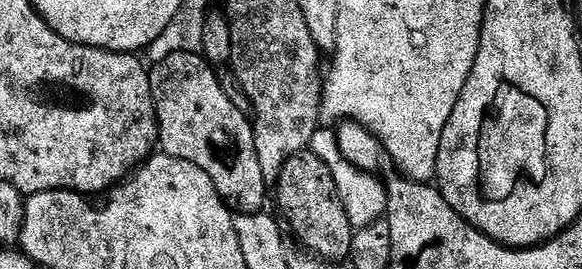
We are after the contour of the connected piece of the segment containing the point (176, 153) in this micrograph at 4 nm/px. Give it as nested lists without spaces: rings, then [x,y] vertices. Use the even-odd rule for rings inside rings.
[[[176,52],[163,62],[152,65],[149,73],[153,109],[157,111],[157,139],[162,153],[171,158],[179,158],[199,166],[229,205],[234,213],[253,216],[262,211],[265,204],[267,185],[263,170],[259,167],[259,154],[255,154],[255,138],[250,117],[237,110],[230,99],[223,94],[218,73],[203,55],[196,52]]]

